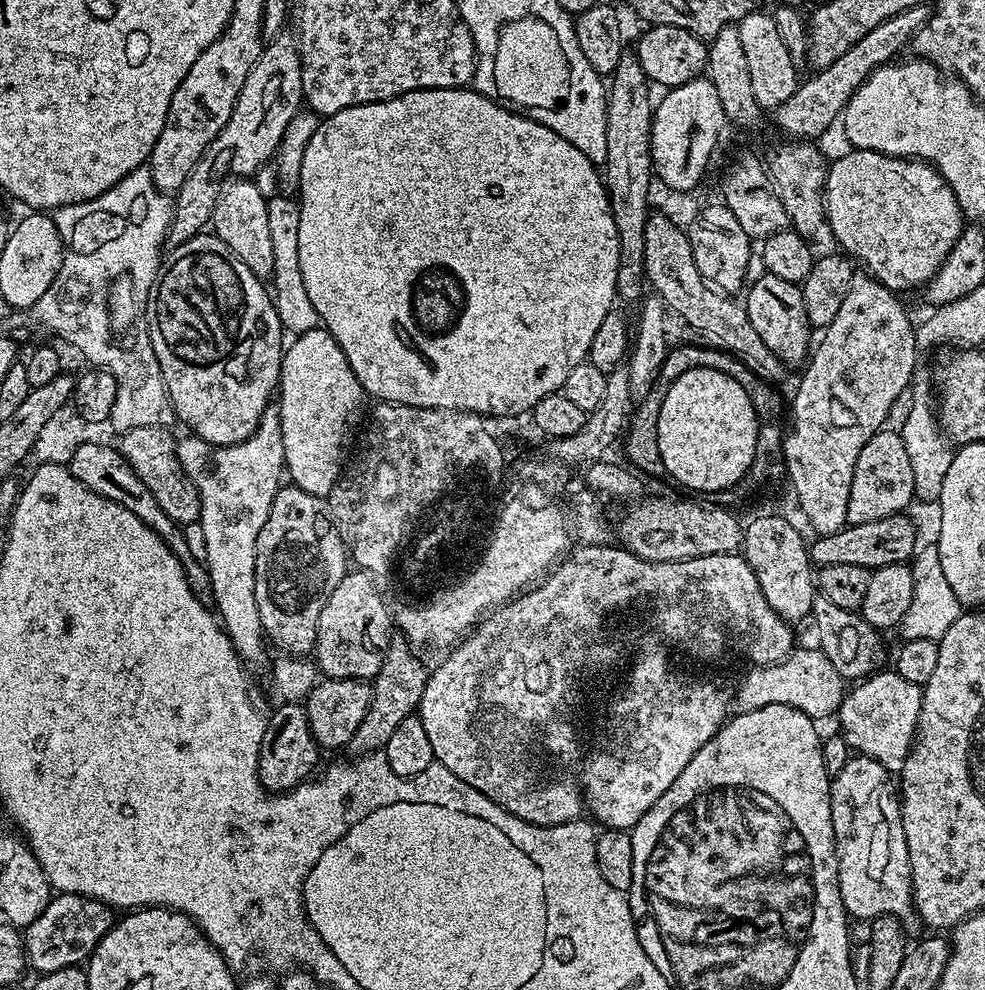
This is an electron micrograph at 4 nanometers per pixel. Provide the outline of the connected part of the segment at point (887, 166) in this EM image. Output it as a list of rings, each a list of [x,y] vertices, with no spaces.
[[[852,148],[848,150],[845,156],[838,157],[836,161],[833,159],[831,163],[829,163],[828,177],[824,183],[824,214],[826,217],[827,231],[832,231],[833,238],[845,248],[841,249],[843,249],[863,271],[874,277],[878,282],[882,282],[885,286],[891,288],[892,291],[897,294],[904,294],[907,288],[917,287],[916,289],[919,289],[921,286],[927,284],[930,278],[934,278],[934,274],[942,266],[946,256],[950,254],[954,242],[958,242],[960,233],[963,232],[966,227],[966,217],[964,213],[960,211],[958,198],[954,194],[954,190],[946,182],[946,178],[942,178],[942,174],[939,170],[930,164],[925,164],[923,160],[906,156],[887,156],[881,152],[862,150],[861,148]]]

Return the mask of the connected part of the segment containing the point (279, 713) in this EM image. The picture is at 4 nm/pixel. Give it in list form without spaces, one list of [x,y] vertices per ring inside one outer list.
[[[284,702],[267,717],[268,729],[262,738],[260,750],[260,785],[269,793],[291,792],[305,783],[313,775],[316,763],[320,760],[322,749],[316,743],[314,734],[308,725],[308,716],[304,713],[304,704]]]

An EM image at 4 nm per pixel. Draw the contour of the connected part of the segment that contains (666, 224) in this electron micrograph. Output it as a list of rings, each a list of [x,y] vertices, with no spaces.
[[[653,211],[646,222],[646,262],[644,275],[651,291],[664,301],[667,311],[677,312],[690,327],[704,336],[709,336],[711,343],[721,352],[730,352],[737,356],[754,374],[763,380],[780,382],[786,372],[786,365],[762,342],[758,330],[750,323],[748,309],[736,301],[735,295],[713,288],[698,270],[694,262],[694,250],[690,250],[688,233],[679,228],[674,221],[662,213]]]

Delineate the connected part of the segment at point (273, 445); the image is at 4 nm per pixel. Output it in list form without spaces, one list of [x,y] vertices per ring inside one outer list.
[[[269,406],[262,414],[255,434],[237,444],[222,446],[191,434],[185,437],[185,440],[176,441],[176,457],[200,495],[198,523],[206,533],[203,563],[212,587],[210,600],[214,608],[216,603],[218,619],[241,661],[256,664],[263,658],[266,645],[262,618],[258,618],[258,602],[254,602],[256,547],[258,534],[262,526],[266,526],[270,506],[281,489],[278,474],[285,469],[280,409]]]

